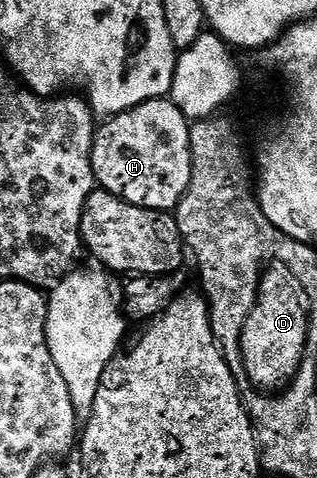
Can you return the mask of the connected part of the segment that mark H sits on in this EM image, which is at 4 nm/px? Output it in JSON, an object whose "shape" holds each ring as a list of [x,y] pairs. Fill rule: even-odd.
{"shape":[[[171,98],[151,99],[96,128],[92,142],[92,168],[103,190],[147,211],[175,212],[190,185],[190,120]]]}

